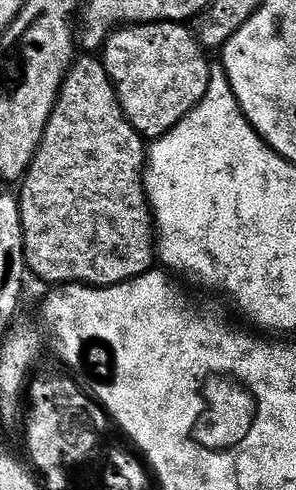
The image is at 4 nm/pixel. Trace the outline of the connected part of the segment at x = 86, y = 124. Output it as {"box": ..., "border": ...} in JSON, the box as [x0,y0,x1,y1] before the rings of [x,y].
{"box":[18,54,156,288],"border":[[[82,54],[70,65],[66,74],[66,80],[58,91],[58,100],[54,104],[52,114],[48,118],[48,126],[44,130],[42,144],[30,164],[30,170],[21,181],[22,196],[18,200],[18,209],[22,215],[22,241],[26,251],[26,267],[34,272],[46,284],[50,286],[93,286],[95,288],[111,288],[113,284],[123,284],[134,280],[137,276],[143,276],[151,271],[156,264],[156,232],[152,227],[152,213],[146,202],[146,189],[144,187],[144,169],[148,159],[148,148],[143,137],[139,136],[134,128],[126,120],[122,113],[122,107],[118,97],[114,94],[114,84],[110,75],[106,73],[106,67],[101,59],[90,54]]]}

